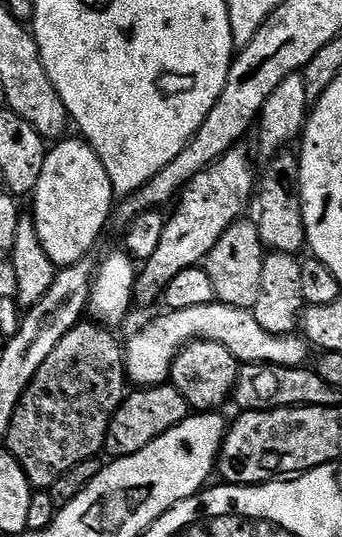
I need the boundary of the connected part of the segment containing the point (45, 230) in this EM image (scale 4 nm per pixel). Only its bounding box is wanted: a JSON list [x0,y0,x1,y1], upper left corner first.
[33,139,117,267]

